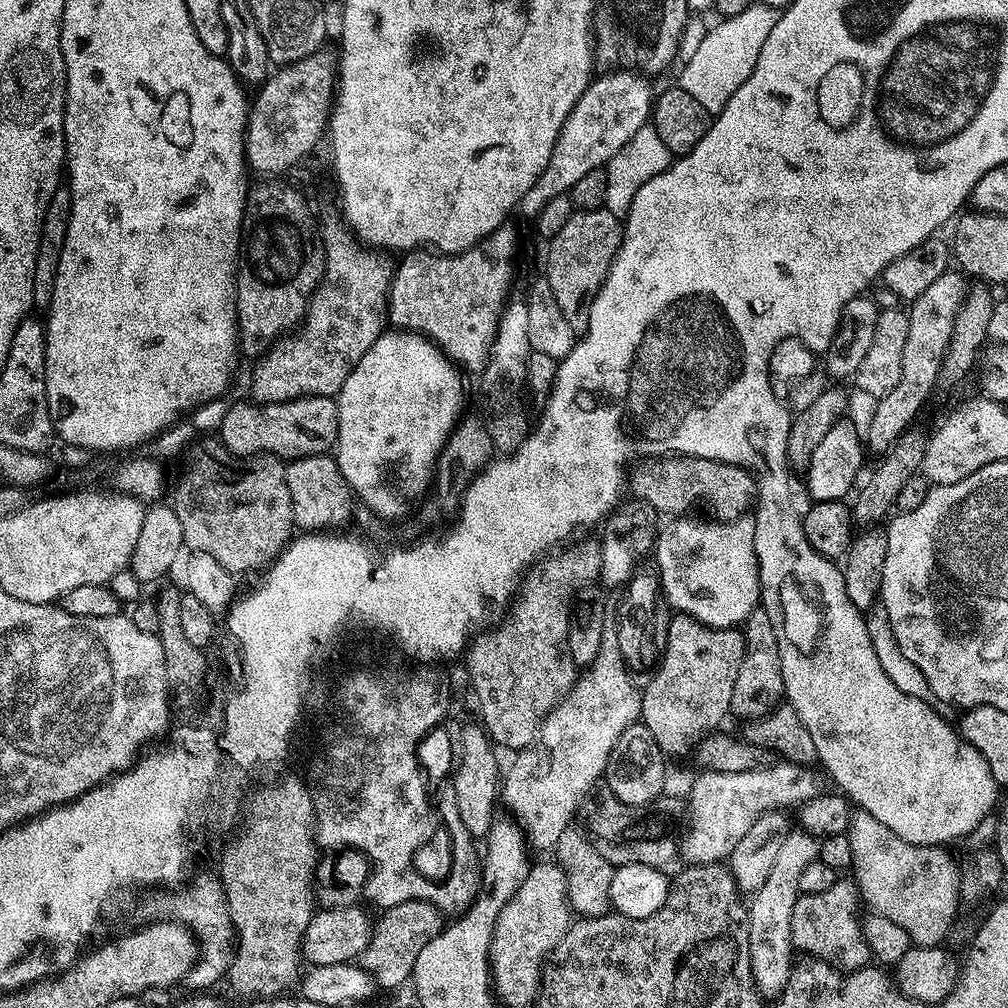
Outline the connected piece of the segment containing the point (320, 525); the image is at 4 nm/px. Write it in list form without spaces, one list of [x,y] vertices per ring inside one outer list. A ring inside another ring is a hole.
[[[331,455],[307,456],[287,461],[286,487],[290,489],[293,525],[305,533],[324,534],[329,530],[343,529],[340,527],[352,516],[352,488]]]

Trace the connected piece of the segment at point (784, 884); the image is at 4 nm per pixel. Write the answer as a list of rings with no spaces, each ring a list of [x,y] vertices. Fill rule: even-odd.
[[[803,830],[789,831],[786,842],[774,861],[766,882],[757,888],[747,905],[748,929],[750,930],[750,966],[752,967],[752,983],[756,985],[761,997],[775,998],[782,994],[786,982],[792,977],[794,967],[794,949],[790,938],[790,914],[794,910],[794,902],[800,897],[798,877],[802,870],[810,866],[810,862],[818,859],[820,840]]]

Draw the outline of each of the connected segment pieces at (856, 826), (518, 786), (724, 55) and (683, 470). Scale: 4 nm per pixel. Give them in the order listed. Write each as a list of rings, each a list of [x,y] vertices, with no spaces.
[[[861,810],[853,811],[846,835],[850,838],[852,855],[851,875],[858,889],[861,901],[869,904],[871,911],[882,918],[890,918],[912,939],[913,945],[921,948],[935,948],[943,945],[948,931],[952,928],[952,919],[956,916],[956,907],[962,904],[960,895],[961,865],[941,845],[915,845],[906,842],[894,834],[893,830],[878,822],[874,815]]]
[[[605,623],[602,646],[592,663],[577,675],[576,683],[568,691],[568,695],[544,717],[536,739],[527,748],[519,749],[515,753],[516,761],[513,762],[512,769],[503,773],[503,799],[505,796],[509,806],[517,812],[515,815],[533,849],[555,849],[558,838],[562,838],[562,834],[577,819],[582,801],[595,789],[592,787],[596,783],[601,783],[607,770],[607,759],[617,745],[618,738],[621,738],[627,727],[640,720],[642,692],[638,684],[636,688],[635,682],[631,680],[633,677],[630,675],[630,669],[624,664],[622,650],[618,646],[619,637],[615,623]]]
[[[753,2],[749,8],[742,10],[742,14],[717,19],[717,24],[689,54],[680,72],[679,88],[691,94],[710,114],[721,112],[726,102],[734,98],[738,86],[742,86],[742,82],[754,74],[754,62],[758,62],[758,54],[762,54],[762,46],[766,38],[770,38],[770,30],[774,30],[774,22],[778,22],[779,17],[777,9],[763,2]]]
[[[668,454],[663,458],[657,459],[653,468],[636,468],[630,472],[630,488],[632,484],[631,495],[637,500],[644,500],[650,506],[654,506],[657,513],[668,515],[668,518],[680,518],[695,506],[699,500],[705,500],[713,517],[721,521],[735,520],[737,516],[743,515],[756,499],[755,482],[751,472],[745,468],[739,468],[734,463],[723,460],[707,460],[697,456],[686,456],[683,454]]]

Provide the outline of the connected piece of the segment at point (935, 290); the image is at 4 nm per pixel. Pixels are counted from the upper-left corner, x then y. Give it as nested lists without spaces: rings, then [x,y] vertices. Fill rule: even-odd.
[[[949,270],[933,282],[918,298],[911,301],[907,309],[908,329],[906,330],[906,347],[902,349],[902,378],[898,378],[898,386],[875,401],[876,409],[868,420],[866,428],[866,448],[869,453],[883,454],[888,451],[896,439],[913,427],[920,407],[928,400],[928,395],[935,389],[940,377],[940,363],[948,349],[952,322],[964,300],[965,277],[959,271]]]

